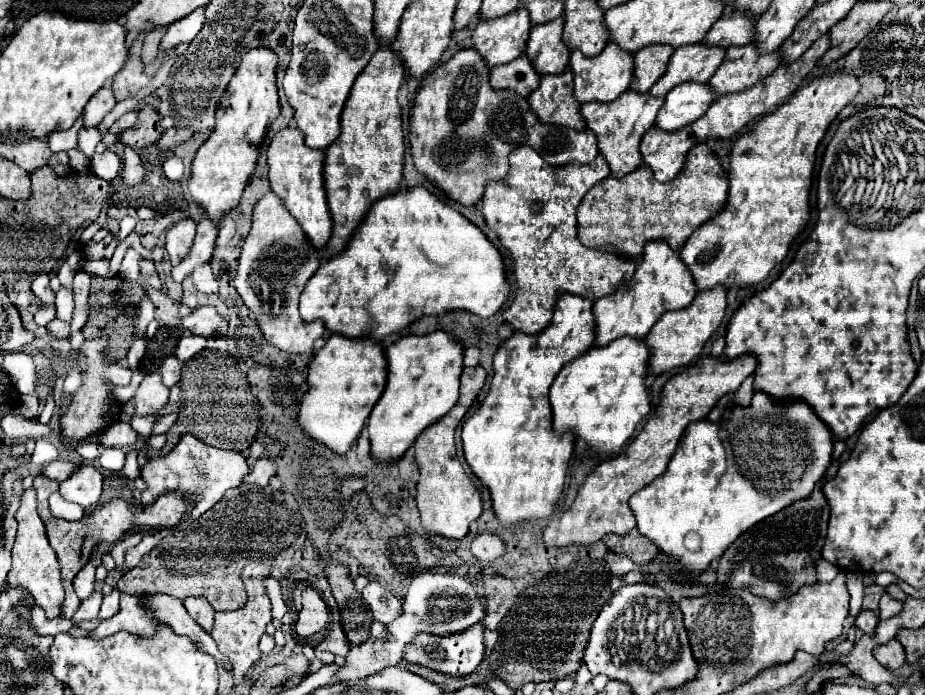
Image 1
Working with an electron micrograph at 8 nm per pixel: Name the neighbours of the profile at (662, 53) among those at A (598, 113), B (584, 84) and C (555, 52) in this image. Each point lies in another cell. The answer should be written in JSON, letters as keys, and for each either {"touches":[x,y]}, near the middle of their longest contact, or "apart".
{"A":{"touches":[638,91]},"B":{"touches":[633,71]},"C":"apart"}

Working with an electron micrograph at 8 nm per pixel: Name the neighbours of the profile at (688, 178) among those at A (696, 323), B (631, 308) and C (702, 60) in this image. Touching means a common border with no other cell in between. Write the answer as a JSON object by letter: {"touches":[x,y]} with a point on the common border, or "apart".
{"A":"apart","B":{"touches":[657,239]},"C":"apart"}

